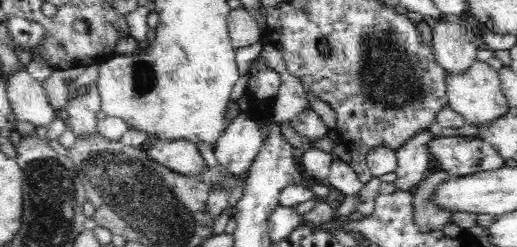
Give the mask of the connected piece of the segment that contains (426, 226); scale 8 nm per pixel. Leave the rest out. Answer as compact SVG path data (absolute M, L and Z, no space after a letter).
M432 169L430 174L419 182L418 188L413 192L414 223L420 231L442 230L450 221L453 211L440 209L432 201L432 194L440 182L446 182L451 176L444 170Z

